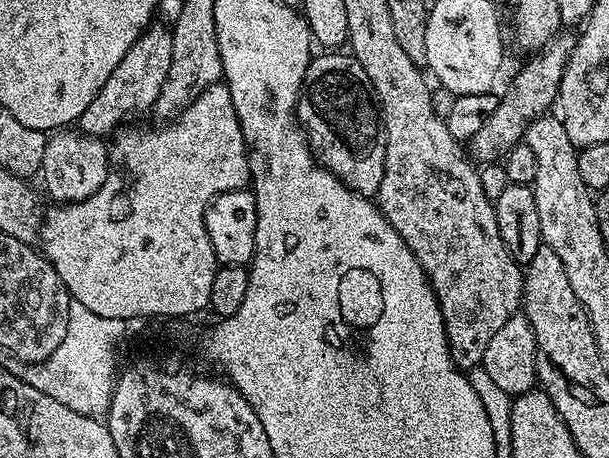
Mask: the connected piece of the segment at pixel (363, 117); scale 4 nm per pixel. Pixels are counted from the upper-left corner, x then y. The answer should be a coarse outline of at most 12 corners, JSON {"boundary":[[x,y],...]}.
{"boundary":[[320,53],[296,120],[321,167],[374,197],[384,125],[362,65]]}

